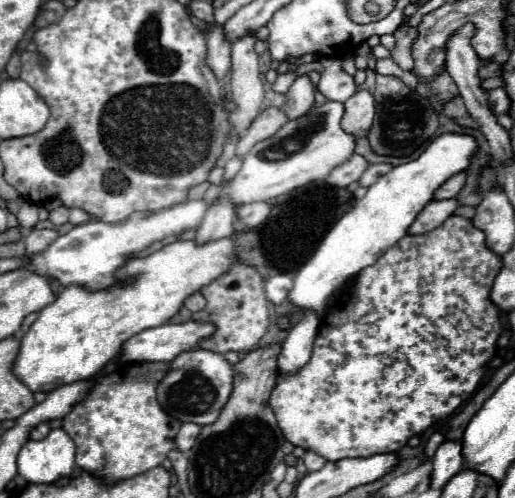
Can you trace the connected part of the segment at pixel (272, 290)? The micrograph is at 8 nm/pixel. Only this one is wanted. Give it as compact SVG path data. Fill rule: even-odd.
M274 276L266 282L266 298L274 298L274 304L286 300L286 290L290 290L288 276Z

